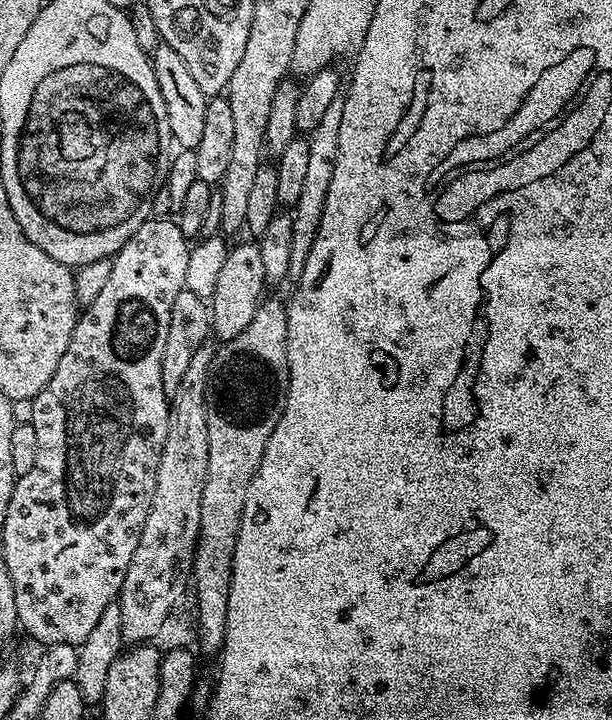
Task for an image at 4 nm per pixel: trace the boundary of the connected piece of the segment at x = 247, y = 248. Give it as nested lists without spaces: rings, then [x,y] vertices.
[[[259,243],[252,244],[232,244],[226,254],[226,262],[222,262],[222,271],[218,274],[218,283],[214,285],[214,294],[210,301],[210,311],[212,313],[212,332],[217,341],[223,342],[238,338],[238,334],[242,334],[242,330],[246,330],[246,326],[250,326],[250,322],[254,319],[254,314],[258,310],[258,306],[265,299],[266,293],[264,288],[268,284],[266,278],[266,269],[262,263],[262,250]]]

